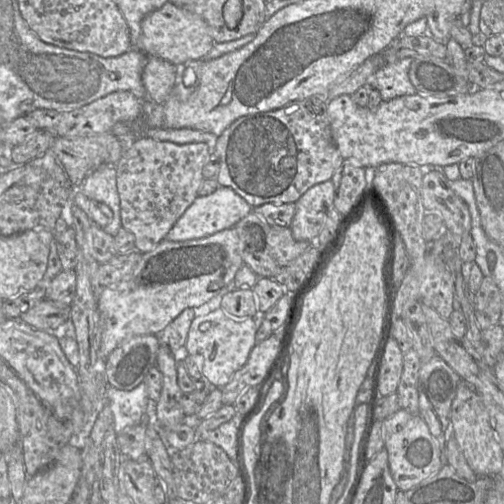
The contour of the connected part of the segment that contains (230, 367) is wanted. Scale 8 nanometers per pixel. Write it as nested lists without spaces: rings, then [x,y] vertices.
[[[220,307],[206,315],[193,319],[185,344],[188,355],[201,355],[202,379],[208,386],[225,387],[236,371],[247,362],[249,355],[256,345],[256,321],[253,317],[231,317]]]

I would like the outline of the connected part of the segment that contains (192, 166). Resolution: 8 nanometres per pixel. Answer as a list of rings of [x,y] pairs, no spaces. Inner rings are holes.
[[[137,136],[115,165],[116,187],[120,200],[121,225],[135,236],[136,249],[142,254],[165,240],[178,219],[198,197],[204,180],[203,168],[211,148],[207,143],[177,144]]]

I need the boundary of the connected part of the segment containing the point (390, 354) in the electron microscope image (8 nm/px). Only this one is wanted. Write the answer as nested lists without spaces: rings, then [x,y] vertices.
[[[390,336],[387,341],[380,370],[379,395],[387,396],[397,393],[397,388],[403,372],[403,352],[397,341]]]

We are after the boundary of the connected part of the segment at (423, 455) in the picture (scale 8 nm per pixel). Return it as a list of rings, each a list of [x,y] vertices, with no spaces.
[[[401,408],[383,421],[382,430],[390,471],[398,490],[406,492],[442,468],[438,441],[420,415]]]

